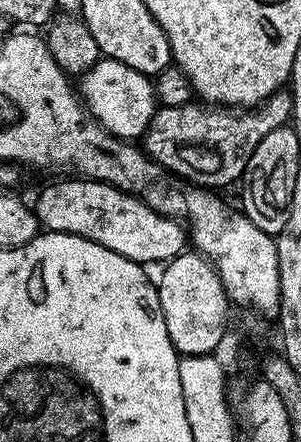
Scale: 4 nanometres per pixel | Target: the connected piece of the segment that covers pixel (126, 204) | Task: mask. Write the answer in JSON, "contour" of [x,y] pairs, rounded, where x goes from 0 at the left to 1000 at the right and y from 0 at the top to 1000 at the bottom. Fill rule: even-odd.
{"contour":[[[236,403],[156,416],[130,434],[110,459],[116,491],[159,525],[243,529],[259,541],[322,548],[375,575],[475,584],[462,579],[548,579],[571,584],[601,577],[628,552],[628,534],[611,509],[565,486],[515,480],[458,443],[405,434],[339,407]]]}

